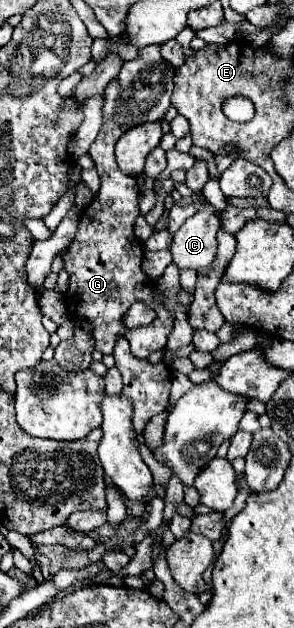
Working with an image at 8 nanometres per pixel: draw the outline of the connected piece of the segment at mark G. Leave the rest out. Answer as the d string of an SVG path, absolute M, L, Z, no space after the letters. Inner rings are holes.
M150 44L140 50L136 60L124 62L120 74L106 86L106 102L104 102L104 124L90 146L90 156L100 174L102 186L94 200L86 206L80 216L80 226L64 254L64 268L70 274L70 286L64 296L66 308L74 320L84 320L94 326L94 342L96 348L104 354L112 354L114 342L118 336L130 340L130 350L138 358L148 358L152 352L162 350L166 346L168 334L172 332L174 316L154 298L154 282L148 284L148 276L142 272L142 244L136 242L132 226L140 214L138 208L138 186L136 178L122 174L116 158L114 146L122 132L138 126L140 122L162 120L164 112L170 106L172 94L172 78L174 66L170 66L160 56L160 46ZM134 302L150 302L154 306L158 318L150 326L138 326L138 330L126 330L122 326L122 314Z

